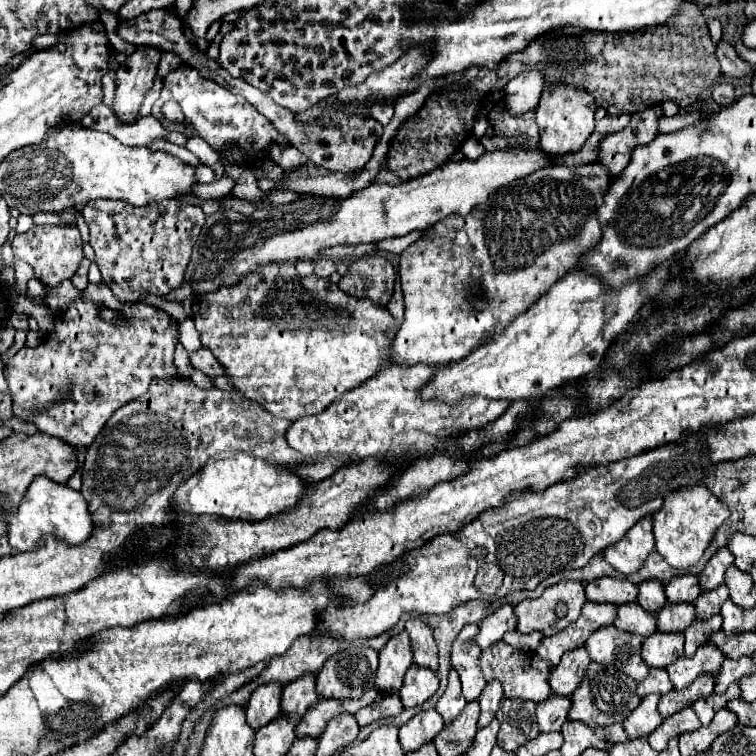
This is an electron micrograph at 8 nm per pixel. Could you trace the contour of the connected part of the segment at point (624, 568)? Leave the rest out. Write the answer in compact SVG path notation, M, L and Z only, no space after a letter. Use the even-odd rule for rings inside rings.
M651 516L641 518L619 542L609 546L603 556L621 574L631 574L643 566L647 556L655 550Z

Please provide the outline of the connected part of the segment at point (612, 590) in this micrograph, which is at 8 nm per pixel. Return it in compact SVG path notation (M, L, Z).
M603 576L593 582L587 582L585 592L591 602L609 602L609 604L621 606L621 604L635 602L639 588L629 580L617 580L617 578Z

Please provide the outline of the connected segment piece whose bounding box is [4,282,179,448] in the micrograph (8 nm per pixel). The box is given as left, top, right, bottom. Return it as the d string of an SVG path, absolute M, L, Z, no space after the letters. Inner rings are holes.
M89 284L81 298L71 302L63 314L55 316L55 330L35 348L23 346L4 367L4 374L9 392L13 397L13 416L23 422L31 422L37 430L57 436L73 446L87 448L101 432L105 422L111 418L115 410L123 404L131 402L133 398L145 394L149 382L155 378L173 378L177 376L173 354L179 342L179 326L177 322L165 314L163 310L147 304L121 304L113 292L101 284ZM109 308L119 312L123 318L129 320L125 326L103 322L101 310Z

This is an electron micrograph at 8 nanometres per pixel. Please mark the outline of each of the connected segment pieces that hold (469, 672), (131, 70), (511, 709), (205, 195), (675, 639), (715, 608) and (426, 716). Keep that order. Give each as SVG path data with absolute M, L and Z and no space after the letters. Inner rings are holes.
M467 624L459 632L459 636L455 638L453 650L451 650L451 664L461 678L463 696L465 696L467 702L477 700L481 690L485 688L485 678L483 678L481 666L479 666L481 650L475 644L477 632L479 632L477 624Z
M137 46L131 56L117 70L117 92L113 110L123 122L135 122L139 118L139 106L153 86L157 66L161 60L161 48Z
M503 698L497 710L497 720L499 716L501 730L497 734L497 744L507 752L515 752L519 746L527 744L539 734L533 702L521 698Z
M223 176L221 179L209 184L193 184L192 194L200 199L218 199L229 194L235 185L235 181L229 177Z
M655 632L643 640L643 660L651 668L667 668L679 656L683 656L683 632Z
M725 584L717 586L715 590L701 592L699 598L695 600L695 610L697 610L697 620L707 620L715 614L719 614L721 604L729 598L729 590Z
M425 710L415 714L407 724L399 728L399 742L405 752L419 750L423 744L431 742L435 734L443 730L445 722L437 710Z

